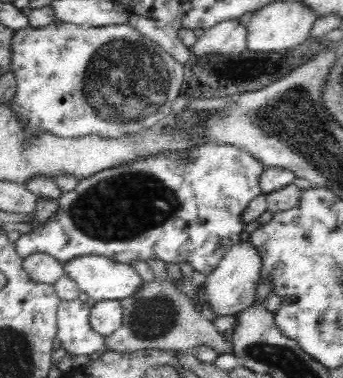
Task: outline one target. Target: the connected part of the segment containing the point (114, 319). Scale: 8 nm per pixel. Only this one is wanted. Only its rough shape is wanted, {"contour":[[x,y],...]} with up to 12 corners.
{"contour":[[118,300],[94,302],[90,328],[104,339],[122,323]]}

